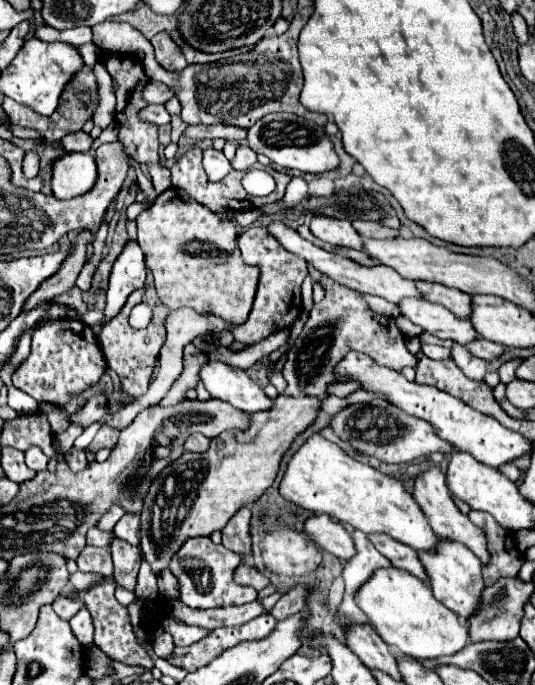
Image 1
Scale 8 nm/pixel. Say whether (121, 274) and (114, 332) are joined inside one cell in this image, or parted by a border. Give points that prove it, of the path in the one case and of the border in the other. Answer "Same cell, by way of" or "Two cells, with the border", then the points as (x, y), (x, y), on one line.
Two cells, with the border (98, 339), (101, 329), (122, 311), (128, 296), (136, 290), (144, 289)

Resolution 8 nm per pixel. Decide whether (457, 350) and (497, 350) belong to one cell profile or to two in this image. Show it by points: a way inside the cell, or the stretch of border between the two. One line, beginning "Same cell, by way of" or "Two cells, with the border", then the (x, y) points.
Two cells, with the border (465, 346), (474, 356), (477, 356), (478, 358), (485, 360), (489, 364)

